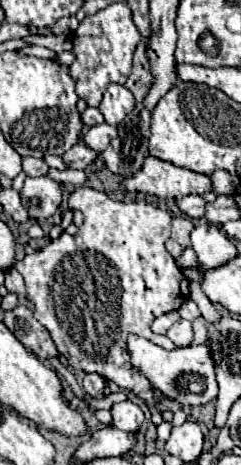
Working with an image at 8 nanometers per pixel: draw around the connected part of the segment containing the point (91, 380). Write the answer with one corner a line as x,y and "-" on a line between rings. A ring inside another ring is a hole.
85,374
85,378
83,378
83,388
85,388
87,394
99,396
99,394
103,392
103,388
105,388
105,382
103,382
103,378
101,378
99,374

